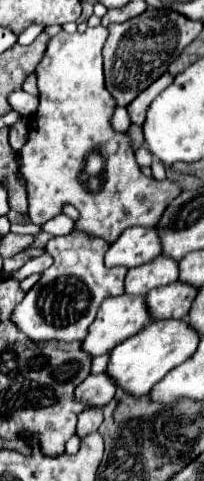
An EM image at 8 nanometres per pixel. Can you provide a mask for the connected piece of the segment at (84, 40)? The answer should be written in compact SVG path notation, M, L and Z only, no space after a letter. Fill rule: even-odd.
M98 26L98 28L88 28L84 34L68 34L60 32L56 34L44 52L42 62L36 68L38 74L38 90L40 90L40 104L34 116L30 116L30 134L28 142L22 146L22 174L28 182L28 214L30 220L36 224L42 224L56 216L62 208L64 202L72 204L78 212L80 218L75 221L74 230L86 232L94 238L102 238L108 244L112 244L126 228L130 226L142 226L142 228L152 228L158 220L160 214L164 212L164 206L180 194L180 188L172 184L170 180L158 182L154 178L146 178L134 158L134 150L130 146L130 138L126 134L118 134L110 128L110 116L114 112L116 100L110 96L110 92L104 86L104 72L102 72L102 46L106 42L108 30ZM88 154L100 154L104 158L104 184L98 192L88 192L82 172L86 166L86 156Z

